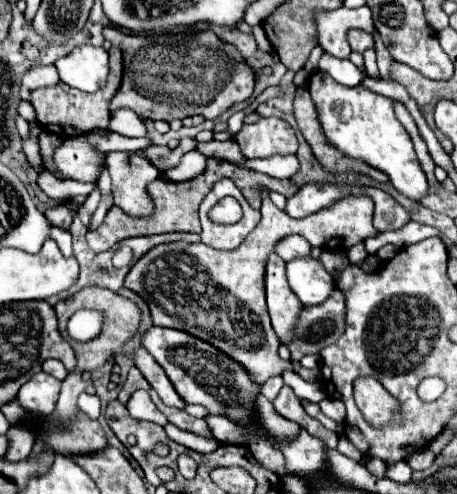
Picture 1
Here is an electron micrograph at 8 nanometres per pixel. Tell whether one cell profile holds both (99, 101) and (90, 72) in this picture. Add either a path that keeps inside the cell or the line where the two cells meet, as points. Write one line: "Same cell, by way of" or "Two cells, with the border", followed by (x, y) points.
Two cells, with the border (61, 82), (85, 93), (95, 93), (95, 91), (105, 88), (110, 71), (108, 51)

